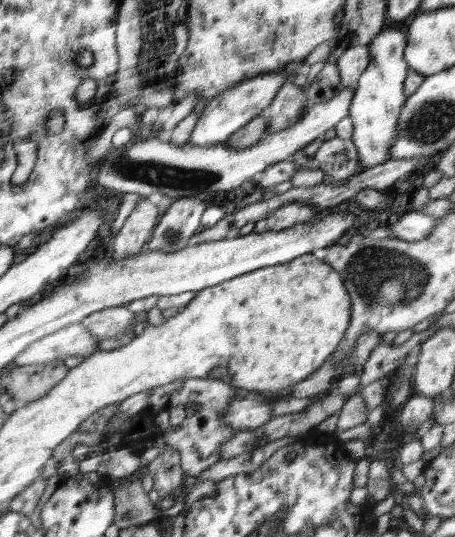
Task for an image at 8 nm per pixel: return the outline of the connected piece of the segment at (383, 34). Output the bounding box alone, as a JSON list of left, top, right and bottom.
[349,26,409,171]

